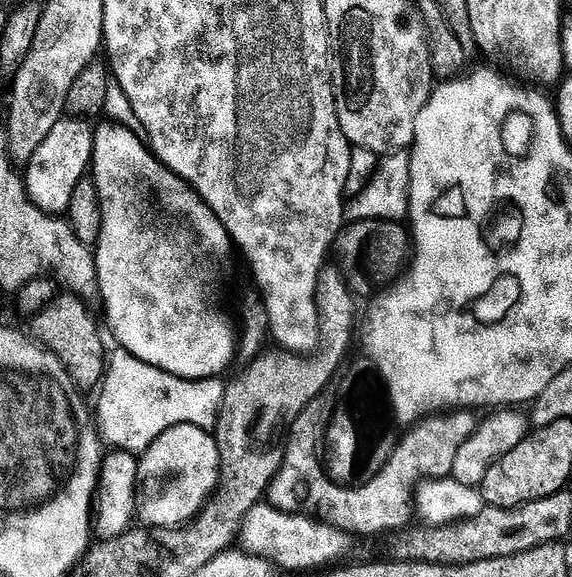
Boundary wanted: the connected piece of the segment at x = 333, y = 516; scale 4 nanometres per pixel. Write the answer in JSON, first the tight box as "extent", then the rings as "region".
{"extent":[309,411,478,535],"region":[[[461,411],[448,417],[431,417],[410,430],[401,444],[390,454],[387,467],[379,472],[367,485],[357,489],[338,484],[326,476],[315,478],[309,485],[309,499],[316,505],[322,520],[356,535],[375,535],[405,526],[414,516],[415,505],[411,499],[395,493],[416,492],[421,473],[433,469],[437,479],[448,478],[456,468],[456,453],[462,443],[478,429],[478,418],[474,412]]]}

